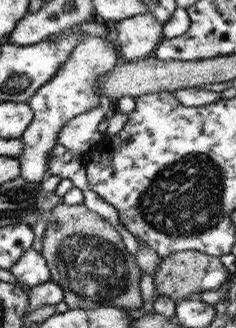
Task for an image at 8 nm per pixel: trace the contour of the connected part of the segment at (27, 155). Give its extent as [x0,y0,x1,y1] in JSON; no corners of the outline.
[16,33,122,184]

